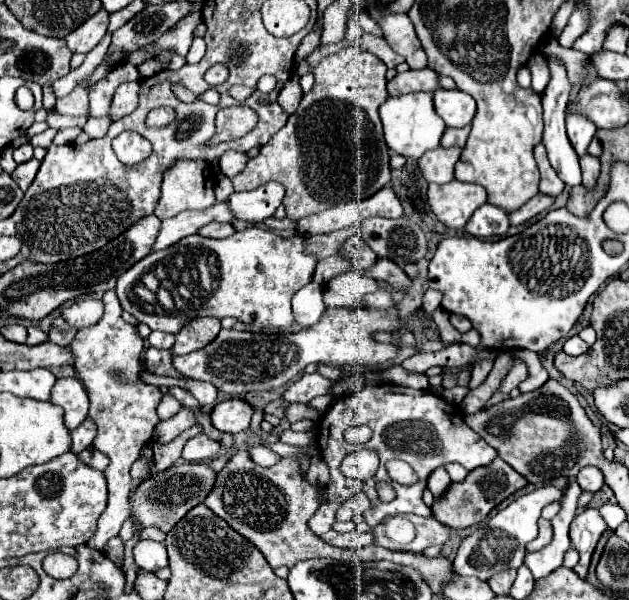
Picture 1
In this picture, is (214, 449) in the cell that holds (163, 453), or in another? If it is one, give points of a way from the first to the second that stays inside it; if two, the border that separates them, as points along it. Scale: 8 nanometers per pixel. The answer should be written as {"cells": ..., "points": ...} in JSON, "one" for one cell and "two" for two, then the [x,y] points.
{"cells":"two","points":[[181,460],[184,444],[188,440],[190,440],[190,438],[194,438],[194,436],[199,436],[200,434],[204,433]]}

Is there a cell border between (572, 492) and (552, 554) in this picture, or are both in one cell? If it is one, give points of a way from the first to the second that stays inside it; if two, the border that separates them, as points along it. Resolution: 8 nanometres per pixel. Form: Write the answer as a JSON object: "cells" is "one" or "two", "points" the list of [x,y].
{"cells":"one","points":[[557,548]]}

